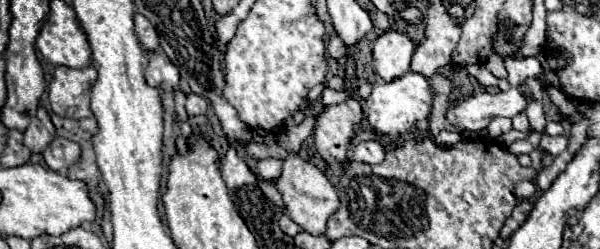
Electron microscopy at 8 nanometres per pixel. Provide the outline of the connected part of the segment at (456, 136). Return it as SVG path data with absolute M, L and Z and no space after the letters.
M449 130L439 132L437 138L435 138L435 142L437 142L439 146L451 146L451 144L455 144L455 142L459 142L459 140L461 140L461 134L459 134L459 132L449 132Z

